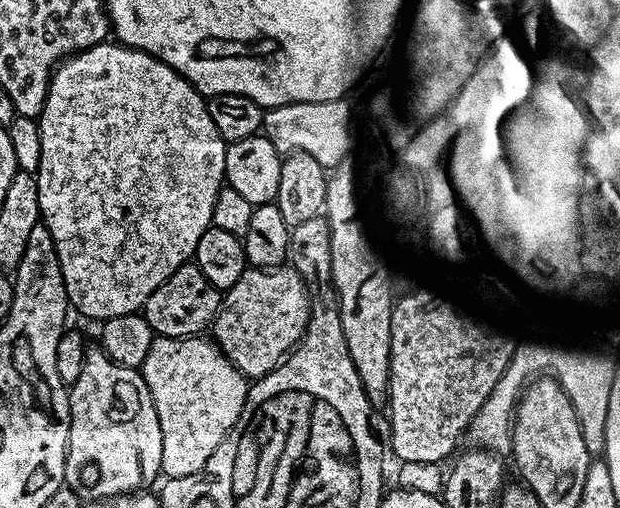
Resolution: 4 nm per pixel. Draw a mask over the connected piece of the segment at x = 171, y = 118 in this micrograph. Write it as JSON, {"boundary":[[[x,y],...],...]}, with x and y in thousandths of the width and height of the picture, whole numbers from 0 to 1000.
{"boundary":[[[163,85],[145,93],[144,96],[131,96],[121,108],[108,114],[85,142],[84,157],[77,161],[77,185],[71,197],[71,217],[66,219],[61,232],[61,252],[65,258],[65,280],[68,281],[68,297],[65,299],[65,325],[55,343],[58,350],[58,366],[61,368],[61,400],[65,402],[65,425],[68,441],[81,455],[81,463],[87,470],[87,486],[94,494],[94,510],[100,526],[100,549],[106,565],[106,581],[110,583],[111,602],[118,610],[123,608],[135,624],[150,624],[155,636],[166,636],[184,628],[190,620],[203,620],[231,610],[235,589],[242,589],[245,575],[256,565],[269,545],[281,541],[281,533],[287,533],[287,526],[305,520],[306,508],[315,500],[319,482],[319,470],[326,470],[326,463],[342,443],[342,415],[348,386],[355,380],[361,354],[361,295],[365,281],[352,266],[352,258],[345,250],[344,236],[339,234],[339,219],[335,217],[335,201],[319,181],[298,152],[289,144],[282,144],[273,128],[261,124],[253,112],[244,112],[240,104],[232,104],[226,96],[210,96],[203,89],[192,85]]]}

